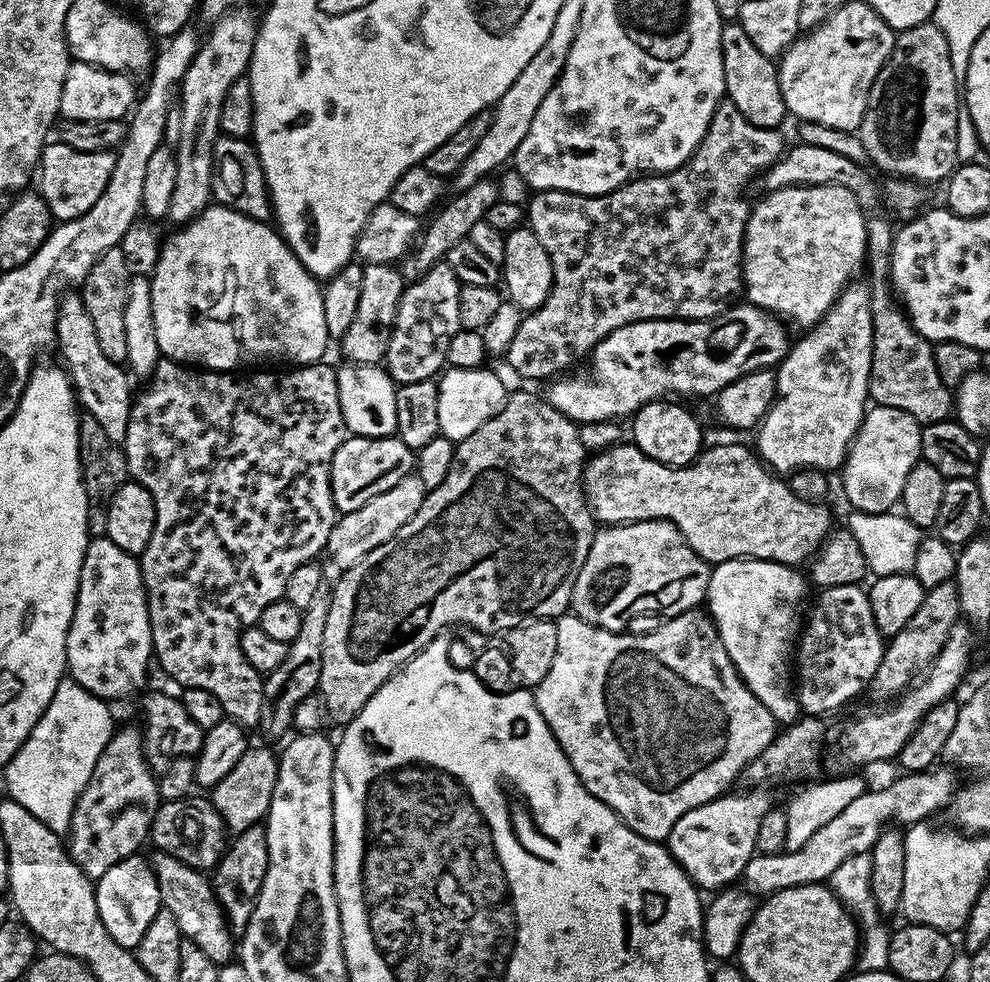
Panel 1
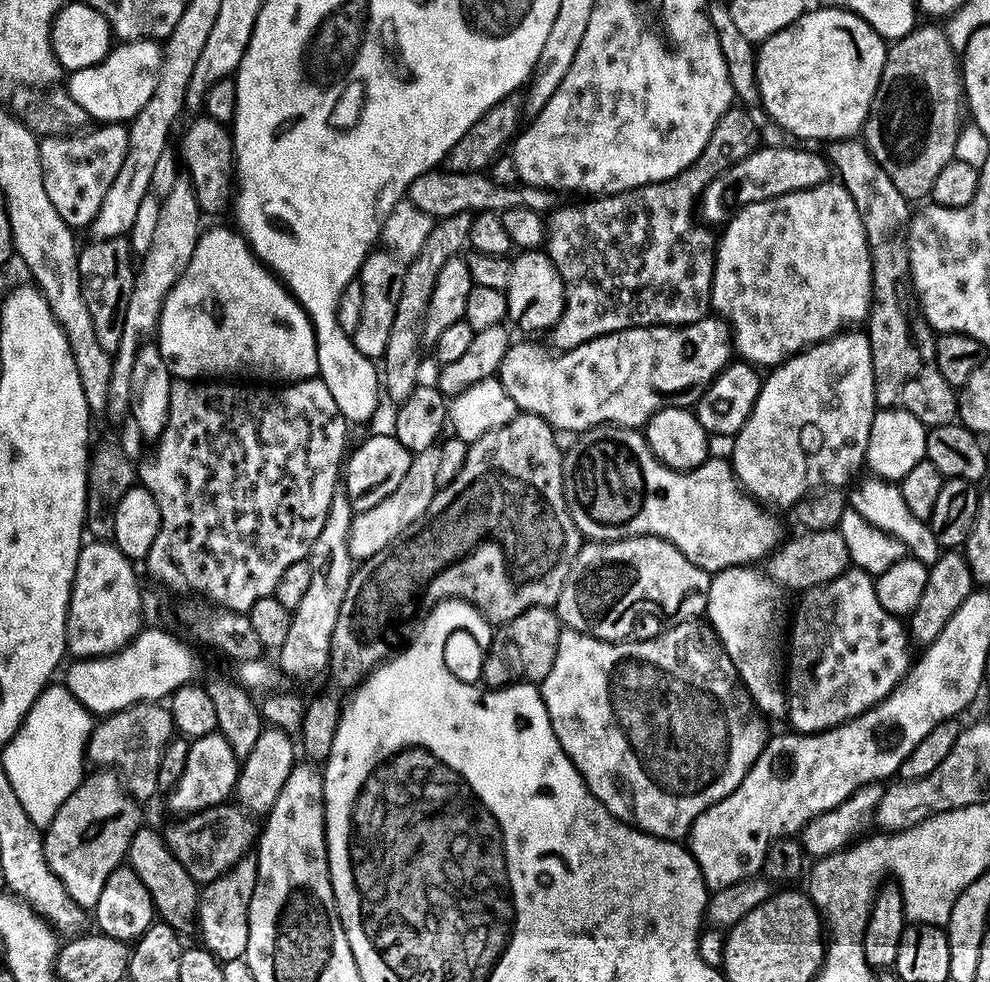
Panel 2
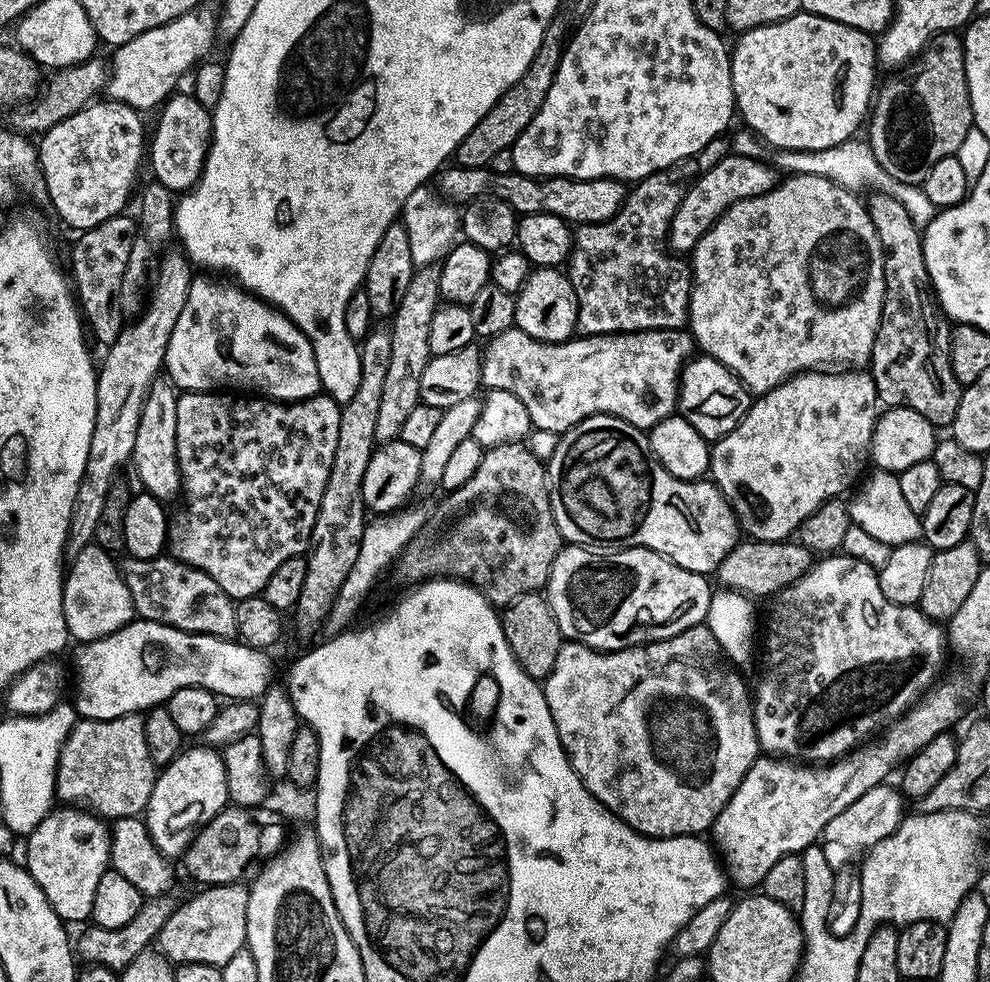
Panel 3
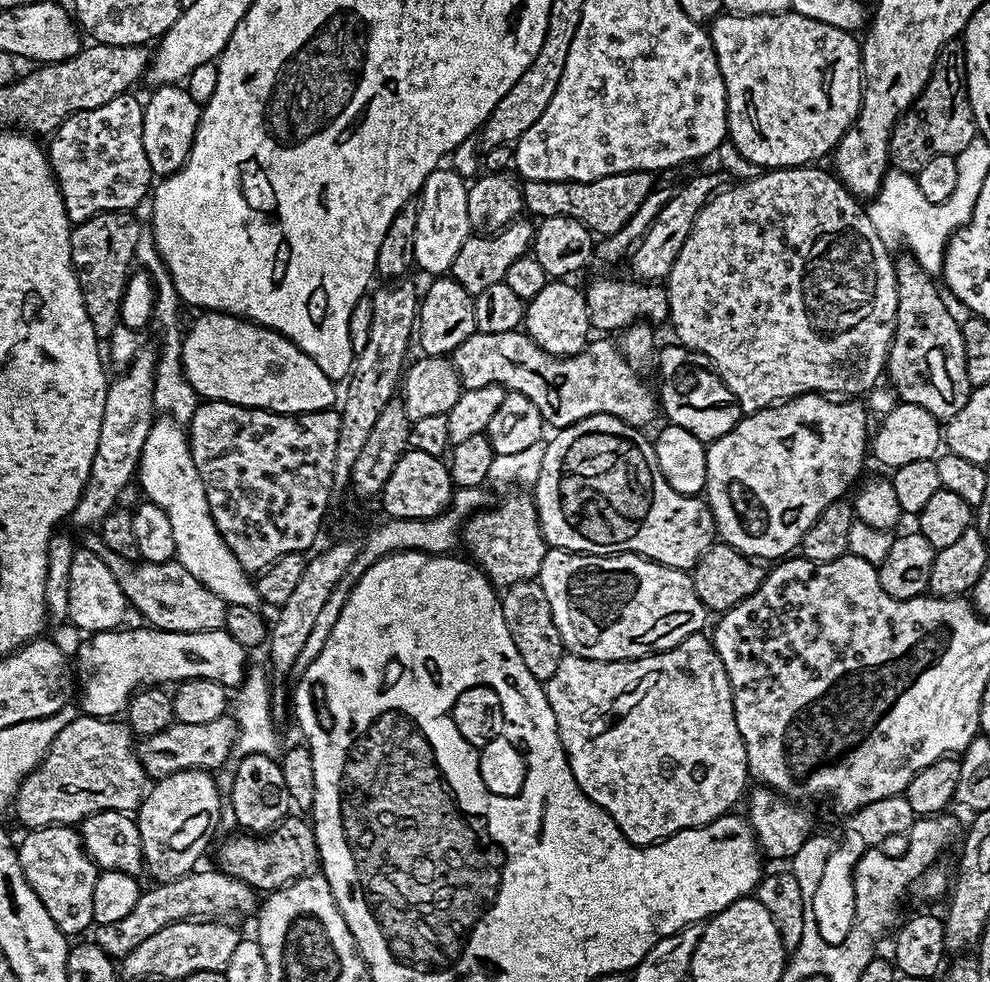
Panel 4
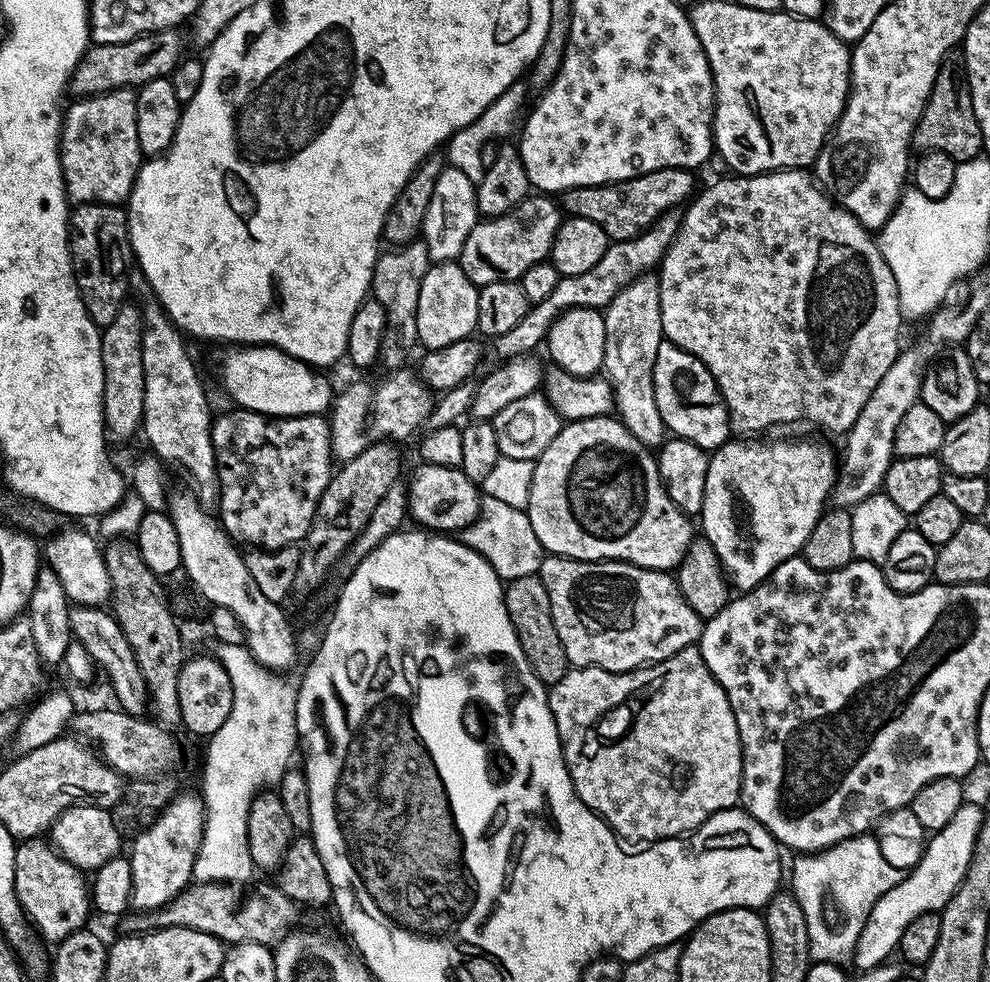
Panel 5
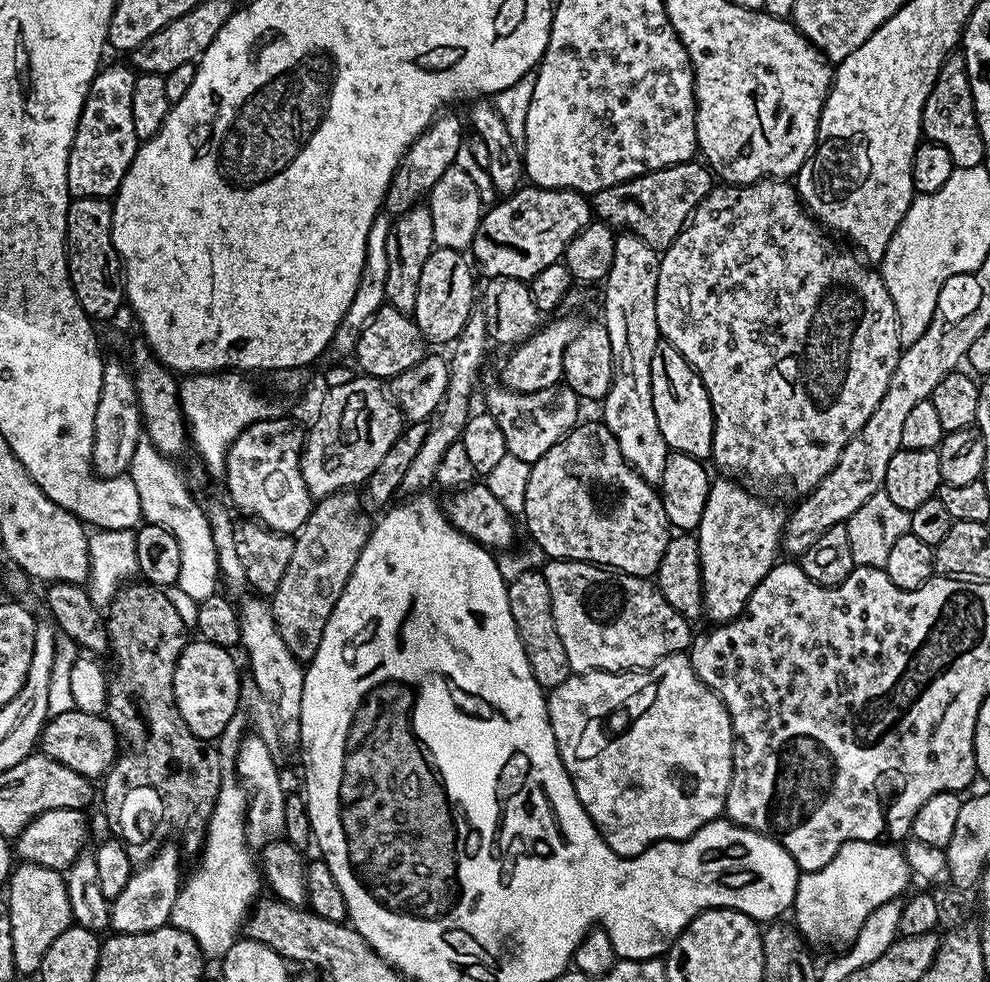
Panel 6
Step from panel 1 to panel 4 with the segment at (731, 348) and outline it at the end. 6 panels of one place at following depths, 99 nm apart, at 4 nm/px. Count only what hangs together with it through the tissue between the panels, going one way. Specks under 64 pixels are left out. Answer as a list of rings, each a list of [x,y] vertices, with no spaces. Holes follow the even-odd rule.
[[[523,330],[506,334],[476,331],[450,353],[450,359],[463,389],[498,384],[507,391],[526,394],[538,406],[545,425],[553,424],[553,429],[565,428],[594,414],[613,416],[632,428],[643,429],[656,412],[658,416],[658,396],[653,385],[651,388],[636,377],[637,369],[625,360],[613,341],[608,341],[611,339],[596,339],[578,354],[555,356],[539,348]]]

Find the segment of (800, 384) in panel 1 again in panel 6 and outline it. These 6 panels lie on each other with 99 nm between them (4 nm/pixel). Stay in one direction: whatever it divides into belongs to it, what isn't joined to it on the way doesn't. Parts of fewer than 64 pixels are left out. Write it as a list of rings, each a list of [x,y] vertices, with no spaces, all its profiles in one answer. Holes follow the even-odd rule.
[[[732,478],[713,479],[708,488],[706,506],[696,529],[699,546],[700,582],[704,585],[704,607],[712,622],[727,622],[736,619],[751,598],[752,591],[766,578],[766,574],[777,563],[776,552],[781,551],[781,536],[787,517],[778,516],[768,504],[752,496],[745,485]]]

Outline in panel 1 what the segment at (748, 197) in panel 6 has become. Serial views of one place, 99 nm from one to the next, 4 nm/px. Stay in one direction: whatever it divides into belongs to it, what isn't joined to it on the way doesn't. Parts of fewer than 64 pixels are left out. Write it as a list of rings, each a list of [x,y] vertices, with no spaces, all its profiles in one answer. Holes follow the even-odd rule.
[[[833,184],[780,188],[763,197],[760,205],[753,207],[744,231],[744,262],[742,265],[742,288],[748,296],[747,303],[764,308],[785,321],[793,320],[807,330],[830,310],[840,296],[841,290],[861,270],[866,260],[868,243],[865,209],[856,201],[850,190]]]

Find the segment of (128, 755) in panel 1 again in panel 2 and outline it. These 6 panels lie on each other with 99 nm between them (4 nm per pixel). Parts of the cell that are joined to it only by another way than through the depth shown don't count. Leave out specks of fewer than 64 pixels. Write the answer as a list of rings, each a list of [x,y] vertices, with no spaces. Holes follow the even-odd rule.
[[[92,770],[58,806],[58,814],[43,829],[44,853],[50,870],[66,886],[66,894],[85,910],[95,909],[106,878],[125,863],[128,847],[142,826],[141,805],[133,800],[121,777],[112,770]]]

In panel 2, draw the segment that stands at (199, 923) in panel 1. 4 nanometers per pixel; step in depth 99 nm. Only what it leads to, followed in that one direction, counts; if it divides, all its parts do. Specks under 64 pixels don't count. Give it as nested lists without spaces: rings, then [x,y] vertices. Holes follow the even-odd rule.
[[[141,826],[128,847],[126,864],[134,870],[134,874],[138,874],[138,878],[142,878],[142,886],[150,890],[155,911],[163,923],[184,930],[187,924],[191,925],[195,921],[196,905],[200,902],[198,885],[190,878],[190,874],[186,874],[182,862],[174,858],[159,831]]]

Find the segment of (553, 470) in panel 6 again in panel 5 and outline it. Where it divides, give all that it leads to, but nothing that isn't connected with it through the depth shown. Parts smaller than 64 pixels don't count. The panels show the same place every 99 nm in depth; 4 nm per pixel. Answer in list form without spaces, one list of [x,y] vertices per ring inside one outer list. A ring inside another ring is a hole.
[[[611,415],[591,416],[585,420],[574,420],[565,423],[560,432],[546,446],[546,450],[538,459],[534,461],[533,480],[529,486],[528,507],[526,509],[529,516],[530,525],[537,534],[538,542],[544,547],[545,553],[554,556],[567,556],[569,560],[621,560],[624,564],[633,564],[639,568],[653,568],[655,572],[668,572],[675,569],[680,563],[690,542],[694,538],[692,524],[689,513],[683,512],[674,501],[668,497],[664,489],[664,482],[660,478],[660,466],[657,457],[649,449],[640,444],[619,419]]]

